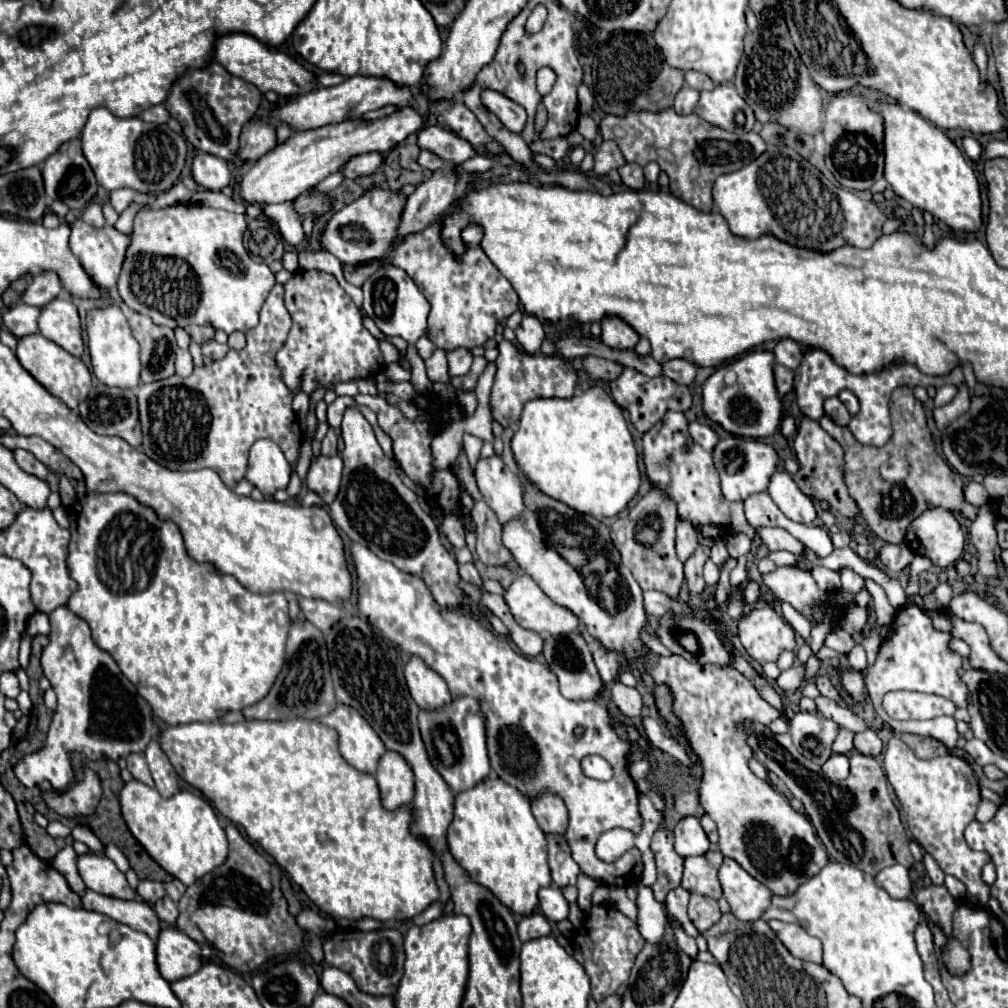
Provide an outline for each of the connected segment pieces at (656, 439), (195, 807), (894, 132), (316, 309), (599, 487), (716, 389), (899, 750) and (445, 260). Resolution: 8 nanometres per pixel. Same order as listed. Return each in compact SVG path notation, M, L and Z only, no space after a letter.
M668 411L656 427L644 433L642 447L644 447L644 465L648 479L660 489L664 489L676 501L680 517L690 519L694 527L718 525L736 533L744 531L750 539L754 539L756 531L748 527L742 503L740 501L730 503L724 499L720 491L718 471L712 463L712 455L704 451L700 445L692 443L688 435L688 419L684 417L684 413Z
M132 779L120 791L120 805L122 817L132 835L162 869L180 879L184 885L192 885L228 857L224 829L220 827L208 801L192 791L184 789L170 799L160 799L156 789Z
M876 101L872 103L872 111L882 115L884 119L884 177L890 183L892 191L908 203L912 203L914 207L930 211L936 219L944 221L956 231L976 231L982 225L980 185L960 149L946 137L944 131L940 131L934 123L930 123L912 109L906 109L898 103Z
M298 271L284 285L284 305L292 317L288 341L278 351L284 383L292 393L312 393L316 387L332 387L340 381L372 377L384 367L378 339L362 325L362 317L352 299L328 273Z
M598 385L570 399L528 401L512 439L512 451L540 491L596 519L624 511L642 485L638 451L624 413Z
M752 351L720 367L702 387L702 409L708 419L720 423L732 435L754 439L774 435L784 415L774 381L774 355L770 351Z
M892 737L884 751L884 767L912 837L936 859L946 875L954 875L966 885L966 903L986 907L990 899L990 887L982 881L982 867L990 859L988 853L974 851L964 841L964 829L976 819L980 803L980 787L972 767L956 755L934 757L928 761L918 759L898 737Z
M370 187L362 197L332 215L322 235L322 247L336 255L344 265L356 267L386 259L390 265L404 269L430 303L426 335L438 349L454 351L460 347L474 349L484 345L484 341L494 337L496 325L518 309L518 295L510 281L482 251L482 227L474 223L464 227L460 237L466 251L462 255L454 255L442 241L442 223L444 217L458 207L456 201L424 231L410 233L404 241L396 243L406 199L408 197L402 191Z

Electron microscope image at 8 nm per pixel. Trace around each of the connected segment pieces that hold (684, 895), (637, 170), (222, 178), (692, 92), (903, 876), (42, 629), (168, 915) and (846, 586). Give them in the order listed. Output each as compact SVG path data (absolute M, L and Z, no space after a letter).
M676 887L672 889L668 895L666 895L666 901L664 901L664 907L666 907L666 913L672 917L672 919L678 919L684 927L684 931L690 935L690 937L698 937L698 929L692 925L692 921L688 919L688 913L686 913L686 907L688 907L688 899L690 899L690 893L684 891L682 887Z
M626 163L624 167L618 169L620 171L620 177L622 177L622 183L632 189L632 191L642 191L646 187L646 181L644 181L644 173L642 173L642 167L636 165L636 163Z
M198 153L192 161L192 177L210 191L222 191L230 183L228 163L210 153Z
M682 87L674 99L674 109L678 115L688 115L698 103L698 91L692 87Z
M890 865L876 875L876 883L886 889L892 899L908 899L912 893L912 879L904 865Z
M34 613L28 621L28 627L26 627L26 633L30 637L34 635L48 635L50 633L50 623L48 623L48 615L46 613Z
M170 897L158 899L158 901L154 903L154 911L156 911L156 915L158 915L164 923L176 925L176 919L178 919L178 907L176 907L176 903L174 903Z
M850 569L840 571L840 577L842 577L842 589L844 589L844 591L858 593L858 591L864 587L864 579L862 579L860 575L856 575L854 571L850 571Z

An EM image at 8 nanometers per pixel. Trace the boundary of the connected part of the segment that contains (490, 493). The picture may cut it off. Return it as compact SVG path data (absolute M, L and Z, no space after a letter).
M498 455L488 459L478 459L474 467L478 489L484 495L484 501L492 507L500 523L516 519L524 509L522 503L522 485L520 479L504 465Z

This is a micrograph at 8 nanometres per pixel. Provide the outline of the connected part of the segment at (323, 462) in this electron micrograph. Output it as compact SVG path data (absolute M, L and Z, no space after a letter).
M318 455L310 469L308 469L308 477L306 477L306 485L308 489L316 491L324 503L332 503L332 499L336 497L336 491L340 489L340 475L342 475L342 459L340 455Z

